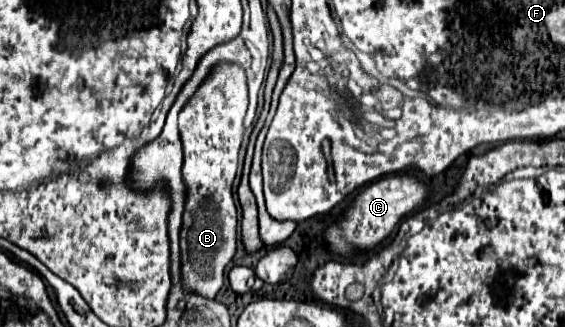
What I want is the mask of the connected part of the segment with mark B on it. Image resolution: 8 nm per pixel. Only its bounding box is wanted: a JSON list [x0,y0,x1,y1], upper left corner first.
[178,63,248,299]

